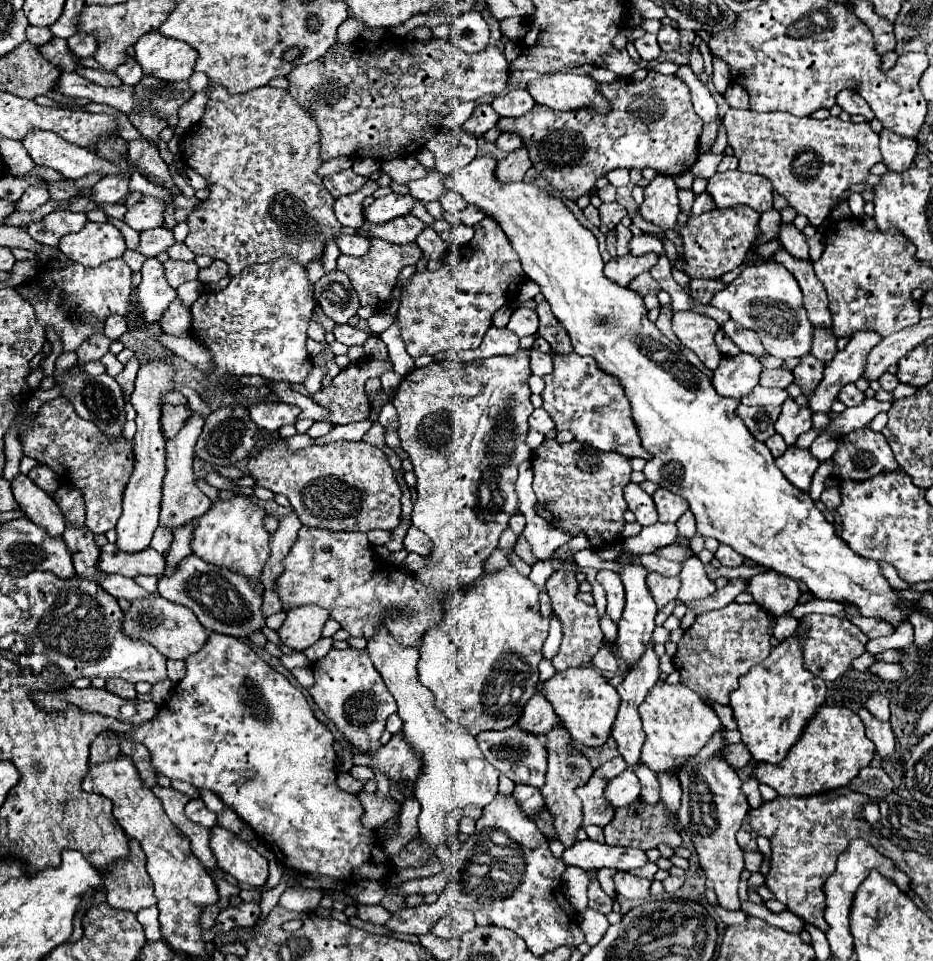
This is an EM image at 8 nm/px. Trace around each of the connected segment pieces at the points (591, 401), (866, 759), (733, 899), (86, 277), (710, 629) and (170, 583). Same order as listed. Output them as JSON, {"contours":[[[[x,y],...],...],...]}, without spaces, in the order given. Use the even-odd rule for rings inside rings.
{"contours":[[[[550,353],[552,359],[554,359],[554,371],[550,375],[544,377],[546,381],[546,389],[542,393],[542,399],[544,399],[544,409],[550,413],[552,421],[556,423],[556,429],[562,431],[562,429],[568,429],[574,433],[576,441],[580,443],[588,443],[596,449],[602,449],[602,451],[616,451],[628,459],[632,457],[642,457],[642,459],[650,459],[652,455],[642,447],[642,441],[640,441],[640,435],[638,435],[638,429],[636,429],[636,423],[632,419],[632,409],[630,409],[630,401],[628,397],[624,395],[624,389],[620,385],[620,381],[612,375],[606,375],[598,363],[590,357],[580,357],[580,355],[554,355]]],[[[822,705],[816,717],[806,725],[800,741],[790,749],[788,759],[780,765],[760,763],[754,777],[776,789],[778,795],[786,797],[810,797],[826,789],[846,787],[862,767],[868,767],[874,757],[874,743],[864,733],[862,719],[846,707]]],[[[718,733],[710,739],[710,743],[700,751],[698,757],[686,761],[678,769],[678,781],[682,787],[682,801],[678,809],[678,821],[684,829],[684,833],[692,839],[700,867],[710,881],[712,889],[716,891],[718,905],[736,911],[740,909],[738,899],[738,881],[740,873],[744,869],[744,857],[742,849],[736,843],[736,831],[742,827],[742,819],[748,813],[748,801],[742,793],[742,781],[738,779],[736,771],[730,771],[722,759],[718,759],[718,751],[722,749],[724,739]]],[[[122,259],[106,261],[94,269],[82,267],[76,263],[76,265],[62,267],[62,269],[50,267],[46,271],[40,271],[38,277],[28,283],[28,285],[32,285],[32,289],[36,293],[48,295],[46,301],[34,303],[38,323],[52,325],[58,331],[58,335],[64,343],[64,351],[76,351],[76,347],[80,343],[84,343],[90,333],[96,331],[94,323],[86,323],[82,317],[76,317],[76,307],[94,313],[94,317],[100,321],[106,321],[106,317],[110,317],[110,315],[122,315],[122,317],[128,315],[130,305],[132,305],[130,277],[132,277],[132,271],[130,271],[130,267],[126,267],[126,263],[122,263]]],[[[730,603],[718,611],[708,611],[696,617],[694,625],[684,631],[684,637],[680,639],[678,651],[672,659],[680,673],[680,681],[702,695],[708,705],[712,701],[728,705],[730,693],[738,689],[738,679],[770,655],[772,645],[768,625],[770,621],[766,611],[756,607],[756,603]]],[[[196,555],[184,557],[176,565],[172,575],[160,575],[158,593],[174,603],[192,609],[198,621],[214,633],[248,639],[254,631],[260,631],[266,625],[266,617],[262,615],[262,595],[258,593],[258,589],[246,577],[210,565]]]]}

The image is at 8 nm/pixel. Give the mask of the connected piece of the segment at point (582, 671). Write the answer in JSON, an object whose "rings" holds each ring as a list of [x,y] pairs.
{"rings":[[[578,667],[564,673],[556,673],[550,681],[546,681],[544,685],[538,685],[538,691],[542,691],[546,699],[554,705],[556,715],[562,719],[564,727],[568,729],[568,733],[576,743],[582,743],[588,747],[600,747],[608,741],[620,707],[620,695],[602,677],[598,669]]]}

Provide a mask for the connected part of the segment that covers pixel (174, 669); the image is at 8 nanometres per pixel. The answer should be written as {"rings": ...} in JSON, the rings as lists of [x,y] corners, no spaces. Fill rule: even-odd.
{"rings":[[[168,661],[168,677],[170,677],[170,681],[178,683],[180,679],[184,679],[184,675],[186,675],[184,661]]]}

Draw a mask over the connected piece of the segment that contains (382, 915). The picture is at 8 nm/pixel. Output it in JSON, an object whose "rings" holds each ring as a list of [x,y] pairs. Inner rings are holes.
{"rings":[[[360,905],[358,907],[358,917],[362,921],[370,921],[370,923],[376,923],[376,925],[384,925],[392,915],[382,905]]]}

